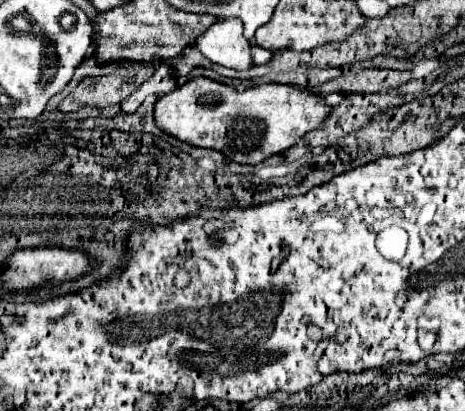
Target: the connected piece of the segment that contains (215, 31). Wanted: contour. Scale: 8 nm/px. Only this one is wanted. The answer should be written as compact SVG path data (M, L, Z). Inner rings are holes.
M234 17L214 21L200 37L196 37L194 45L212 63L234 67L238 71L252 65L250 41L242 35L242 21Z

